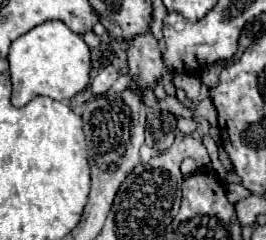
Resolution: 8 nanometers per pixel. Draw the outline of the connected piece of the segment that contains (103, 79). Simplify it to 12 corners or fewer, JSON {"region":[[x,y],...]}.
{"region":[[113,66],[103,68],[91,82],[93,94],[105,94],[117,80]]}

